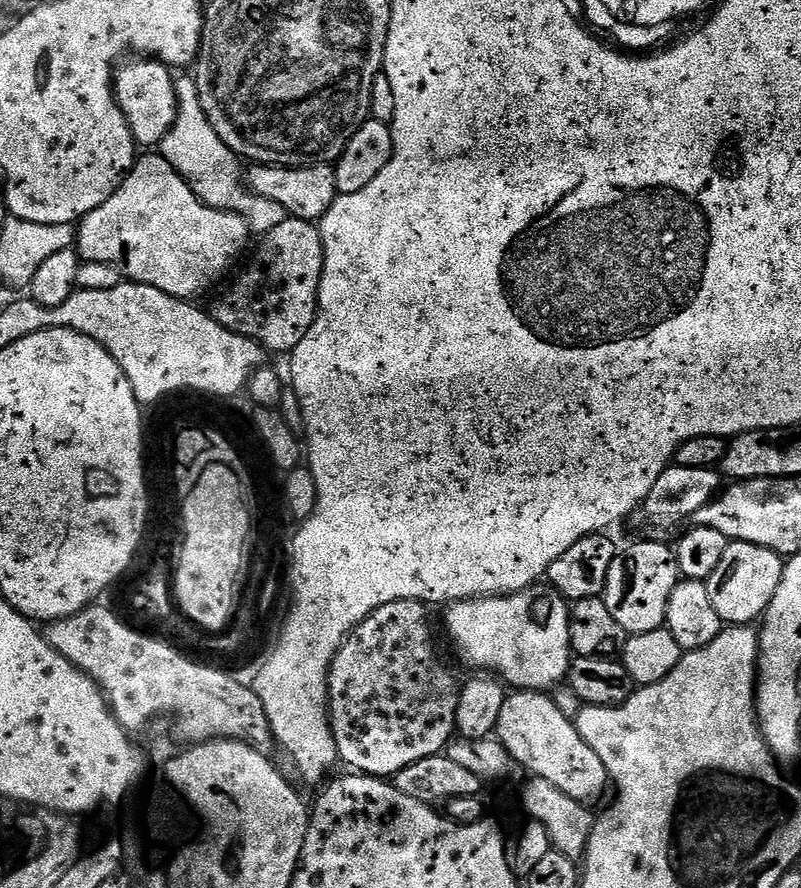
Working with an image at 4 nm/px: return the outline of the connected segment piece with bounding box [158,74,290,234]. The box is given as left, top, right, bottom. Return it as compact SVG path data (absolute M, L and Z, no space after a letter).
M177 75L175 82L176 121L158 145L159 155L164 156L166 162L178 170L178 174L182 174L190 190L194 190L196 197L206 206L238 214L256 234L274 230L274 226L282 226L282 222L290 219L286 206L278 206L278 202L270 202L270 198L252 193L242 168L240 172L241 157L232 152L222 138L218 138L218 130L210 126L210 118L206 118L206 110L202 110L202 98L198 98L195 75Z

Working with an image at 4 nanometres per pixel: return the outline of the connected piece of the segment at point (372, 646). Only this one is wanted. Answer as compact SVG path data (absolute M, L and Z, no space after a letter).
M399 600L390 602L378 610L374 610L358 627L349 634L343 646L332 663L330 673L330 715L332 718L332 733L336 743L336 754L341 761L349 764L351 771L365 776L378 776L381 778L395 778L399 772L406 770L406 766L414 766L414 762L422 762L422 758L439 756L452 743L457 735L456 719L458 718L458 702L462 687L461 677L452 673L450 665L444 661L440 648L436 645L436 632L432 629L432 616L429 605L422 604L418 600Z

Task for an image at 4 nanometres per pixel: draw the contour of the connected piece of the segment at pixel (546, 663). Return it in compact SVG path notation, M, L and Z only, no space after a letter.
M533 586L522 590L521 592L515 592L509 596L490 596L487 598L481 598L478 600L458 600L447 605L446 611L448 612L444 616L444 624L448 627L448 636L456 643L456 652L469 664L470 667L476 668L472 670L483 670L485 673L495 673L497 677L505 685L511 686L516 690L527 690L530 692L544 692L545 690L552 690L555 684L564 684L566 677L571 669L572 661L574 659L574 653L572 651L572 643L570 642L570 618L572 617L570 611L569 601L565 600L555 588L551 586Z

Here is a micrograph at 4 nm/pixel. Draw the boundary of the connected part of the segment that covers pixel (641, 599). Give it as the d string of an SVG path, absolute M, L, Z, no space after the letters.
M644 540L617 555L614 566L610 566L610 578L606 578L602 599L606 602L606 610L610 610L624 632L634 636L646 634L665 627L666 606L670 594L674 594L674 586L681 579L675 551L656 540Z

